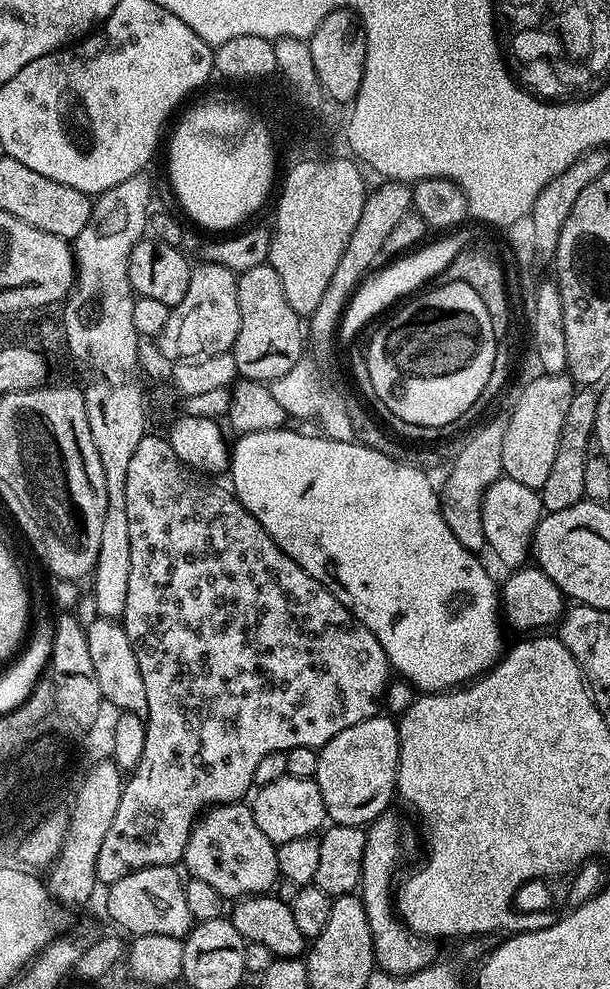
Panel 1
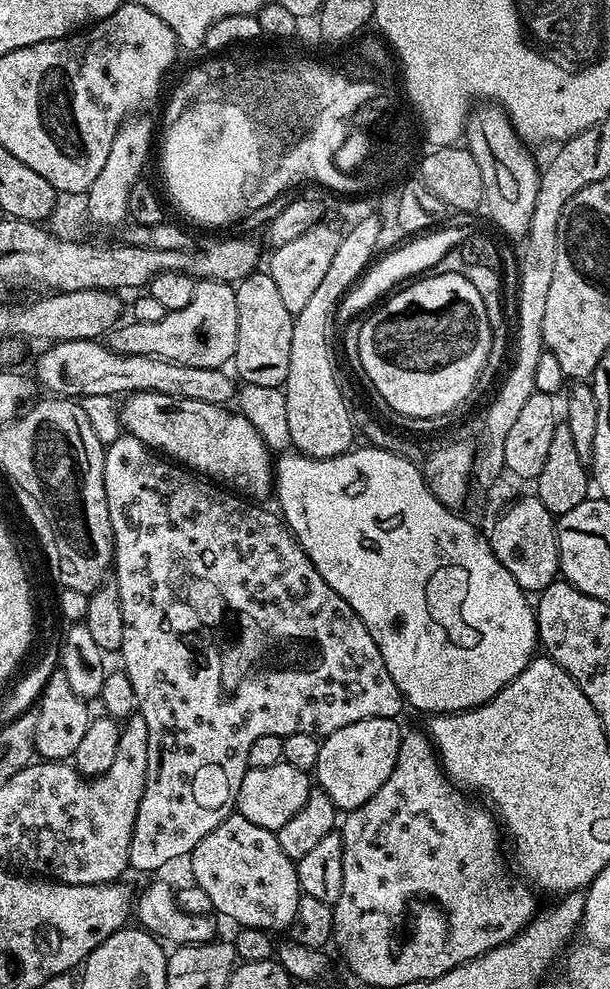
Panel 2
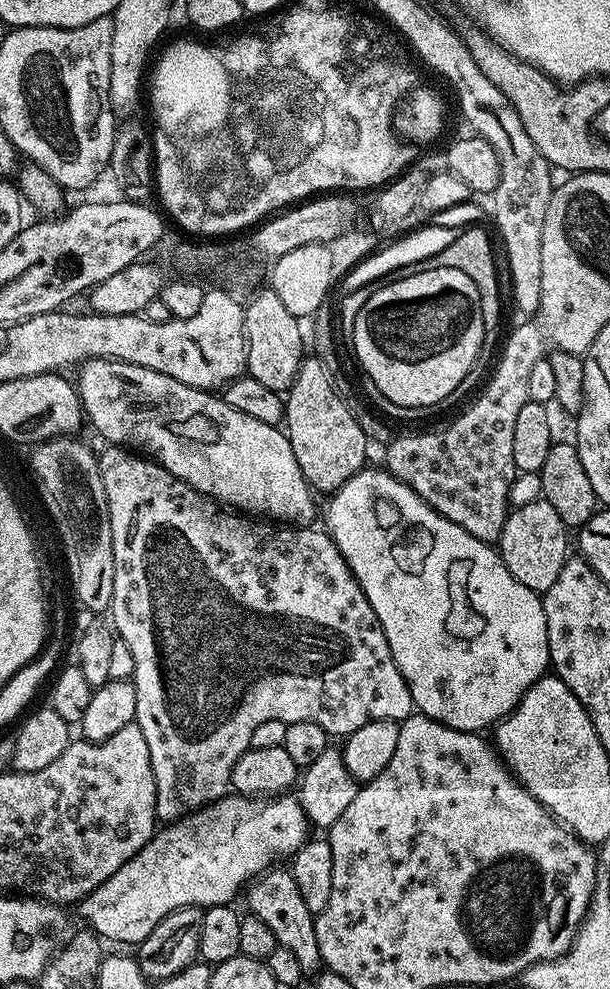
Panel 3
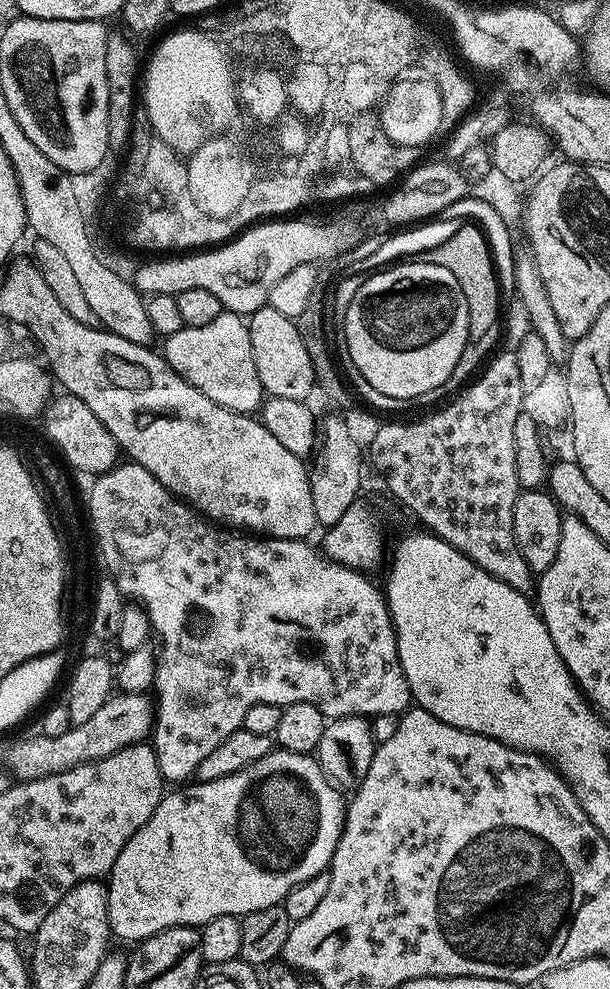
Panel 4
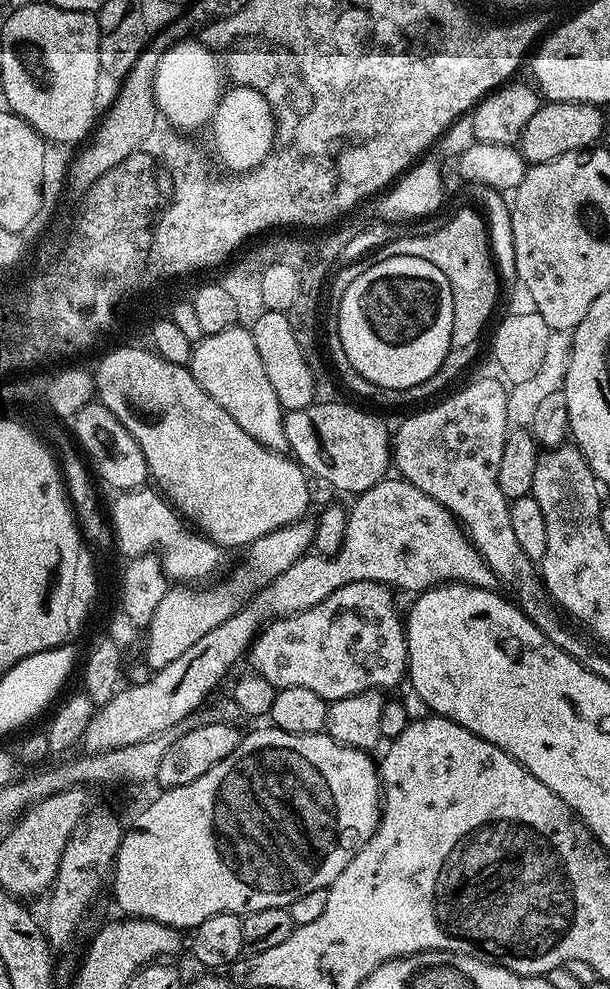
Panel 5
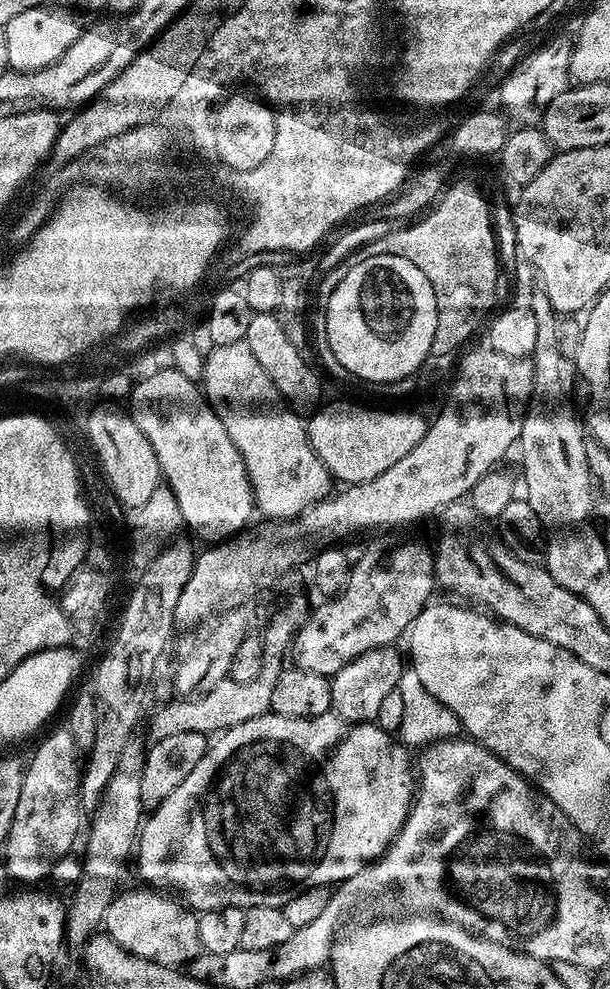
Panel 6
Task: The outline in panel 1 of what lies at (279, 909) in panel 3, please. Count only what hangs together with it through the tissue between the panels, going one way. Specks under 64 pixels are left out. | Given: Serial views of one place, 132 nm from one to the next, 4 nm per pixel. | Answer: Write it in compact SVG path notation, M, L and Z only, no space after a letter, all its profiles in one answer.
M237 802L235 804L218 804L215 805L203 813L197 819L190 838L186 842L186 850L184 851L184 859L182 861L183 867L188 867L187 875L194 880L201 880L206 882L207 885L212 886L214 890L218 892L223 898L243 898L249 894L268 894L273 891L272 888L276 884L276 880L281 879L280 871L278 870L278 854L276 853L277 845L270 842L270 838L266 838L266 834L262 834L262 830L258 830L258 822L254 822L254 814L252 813L251 807L247 803Z

